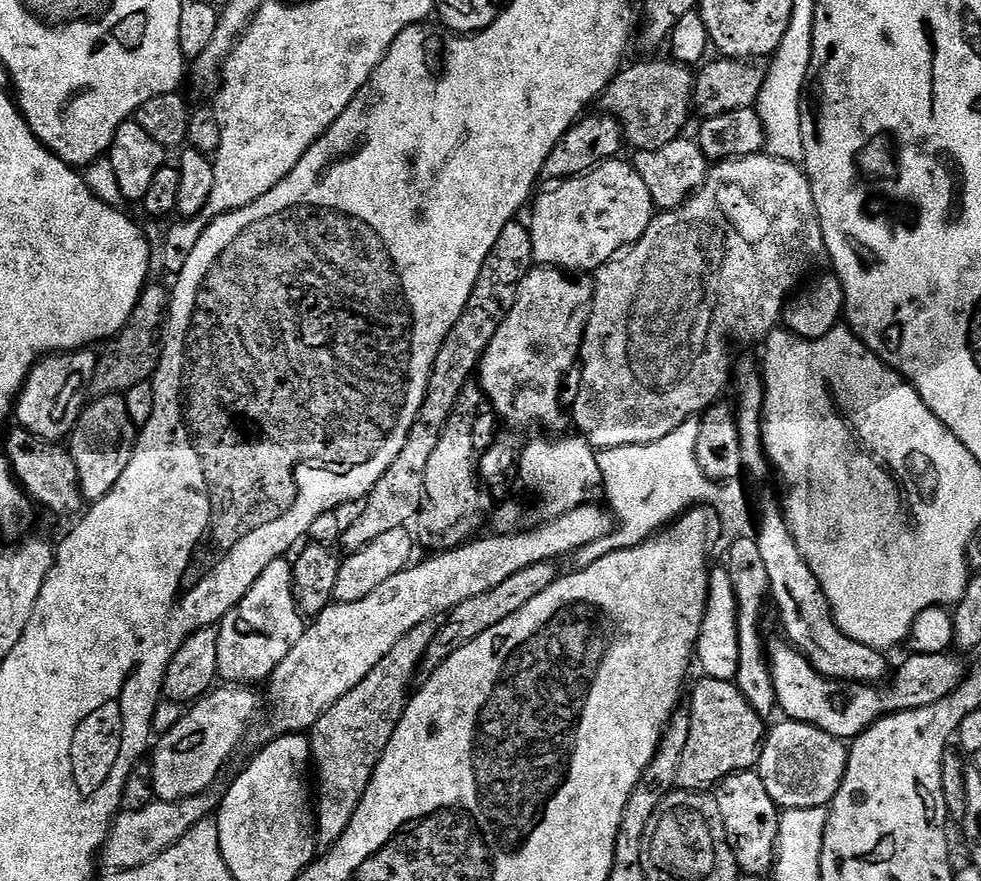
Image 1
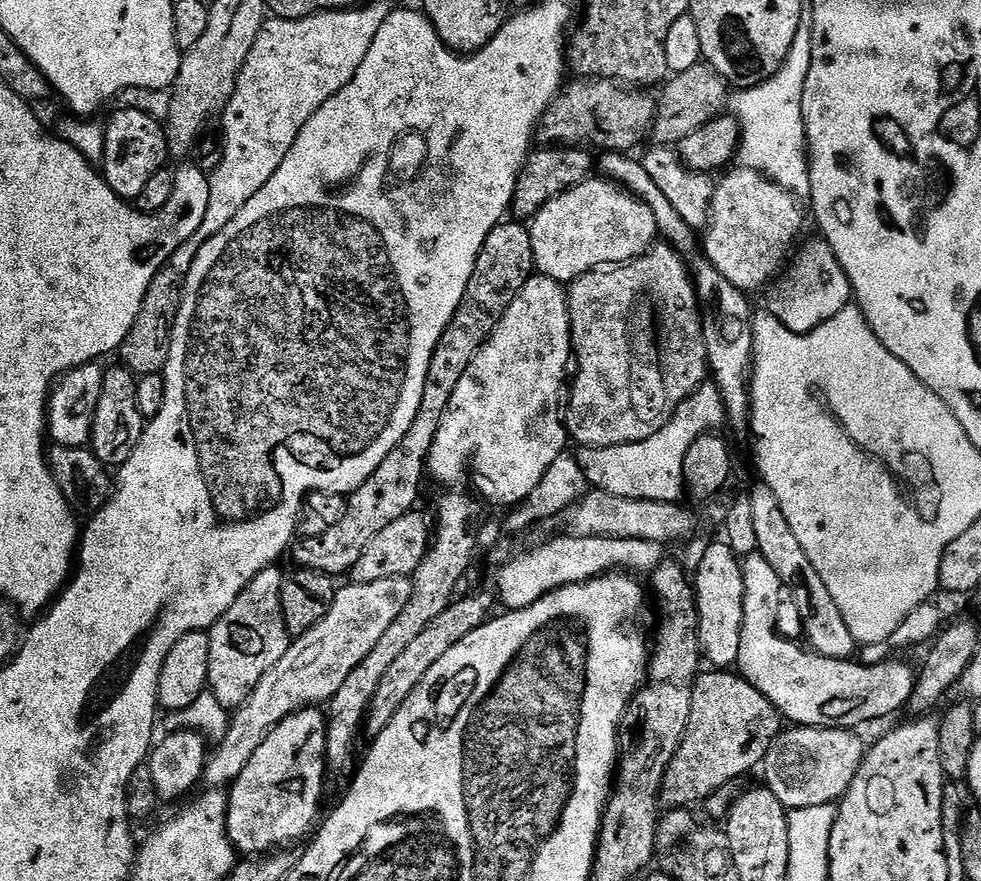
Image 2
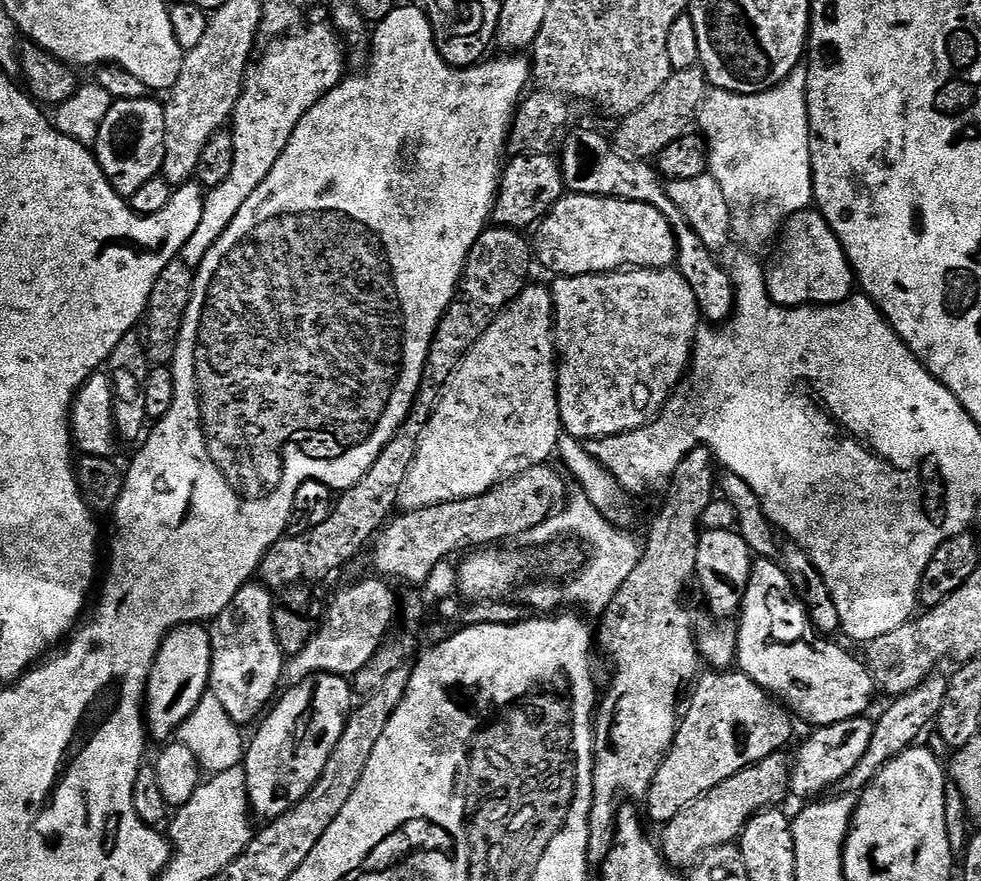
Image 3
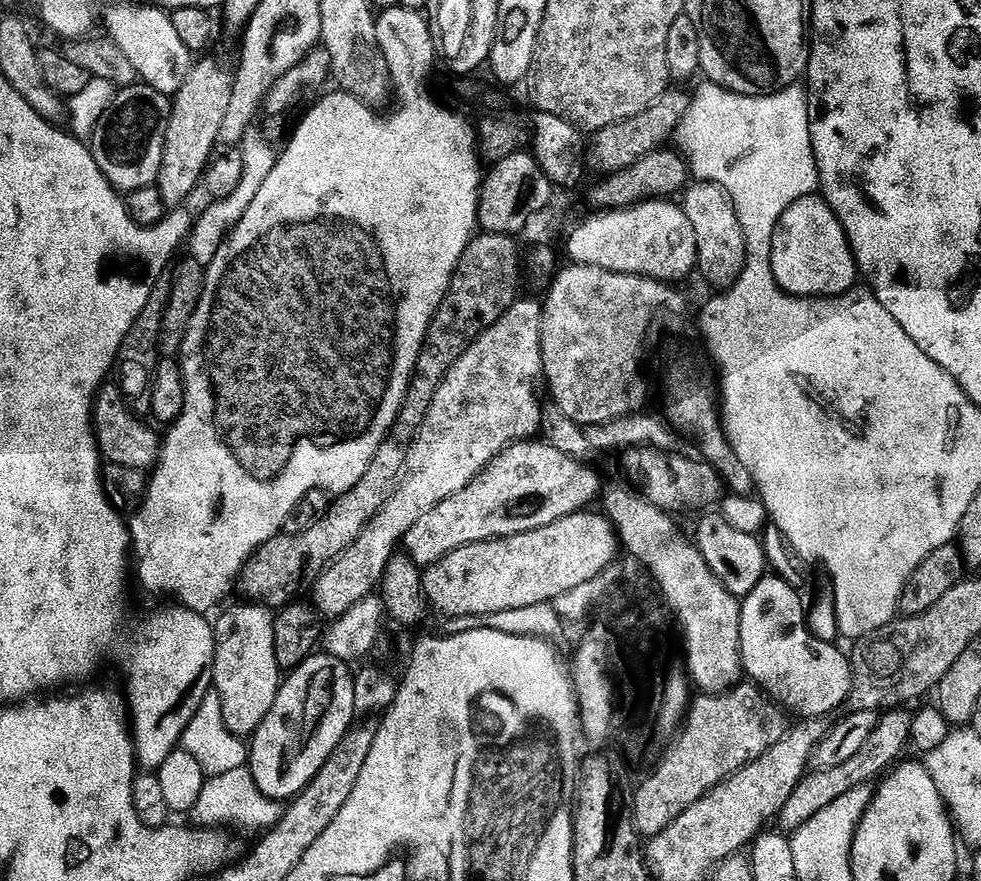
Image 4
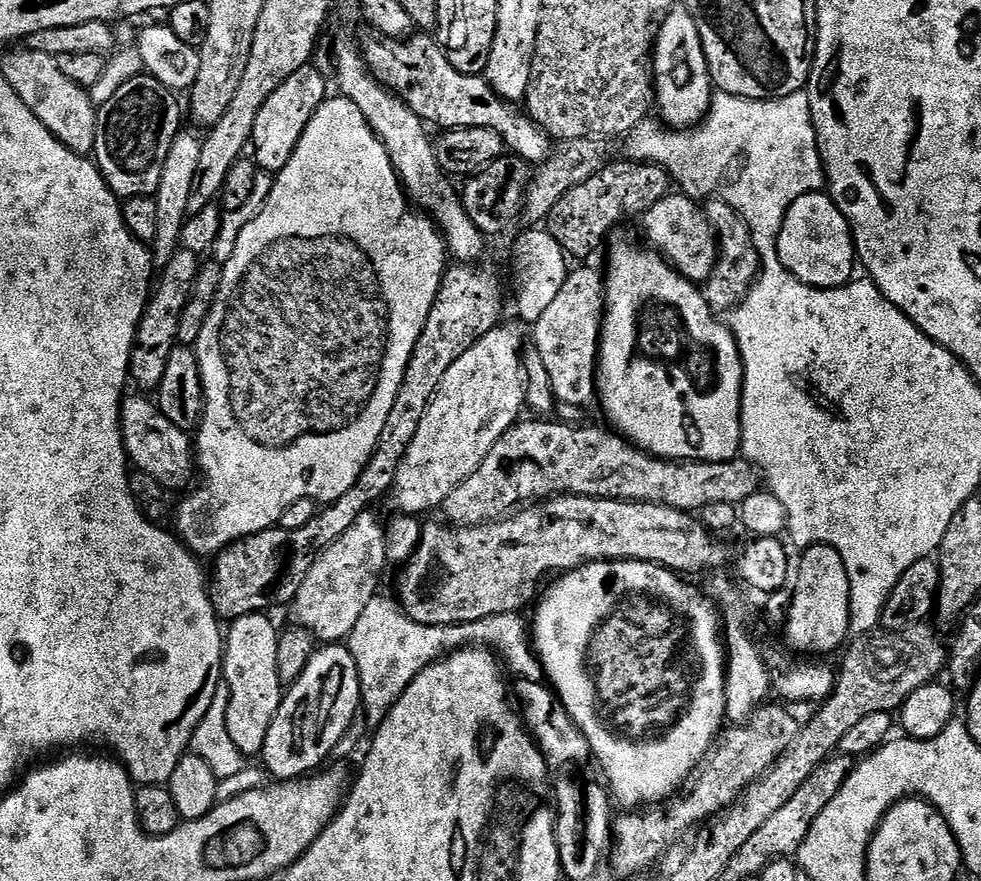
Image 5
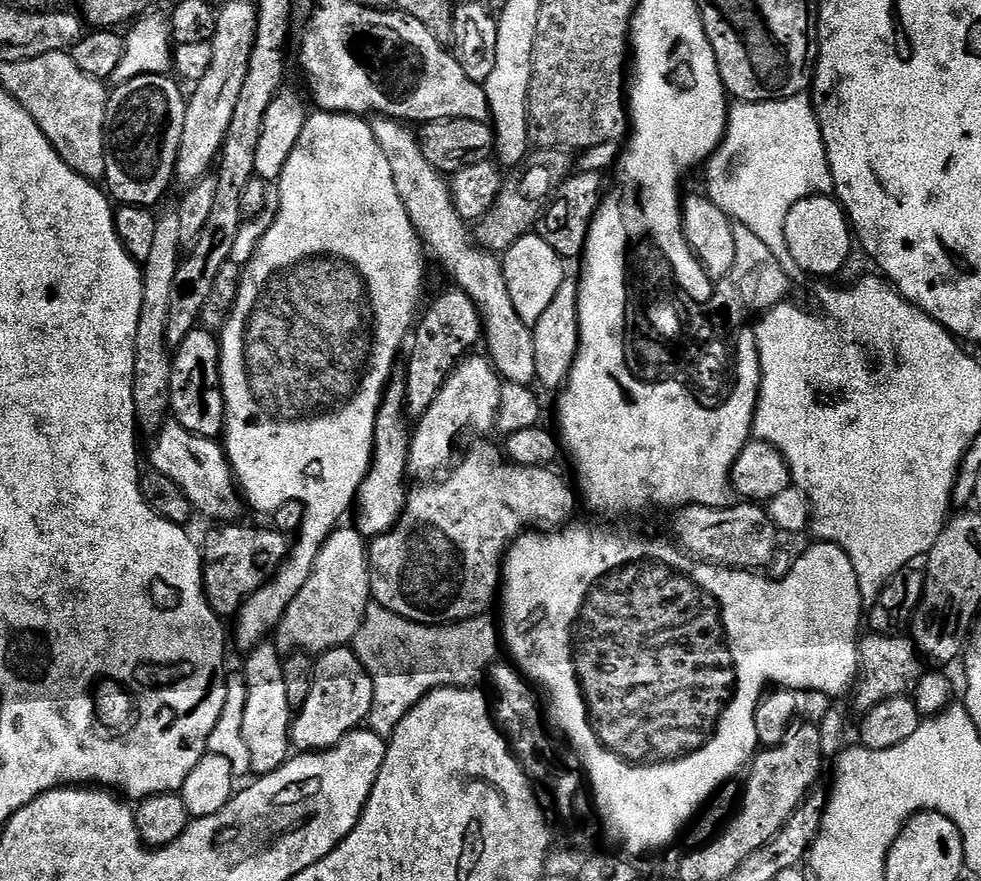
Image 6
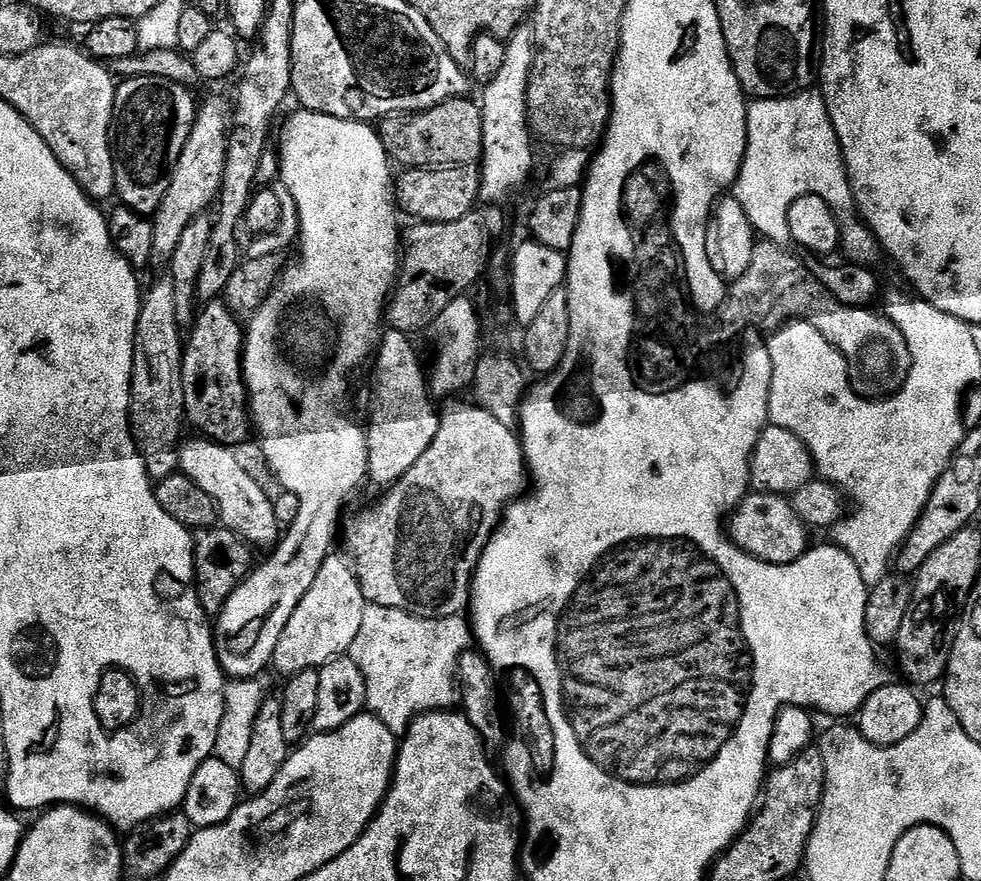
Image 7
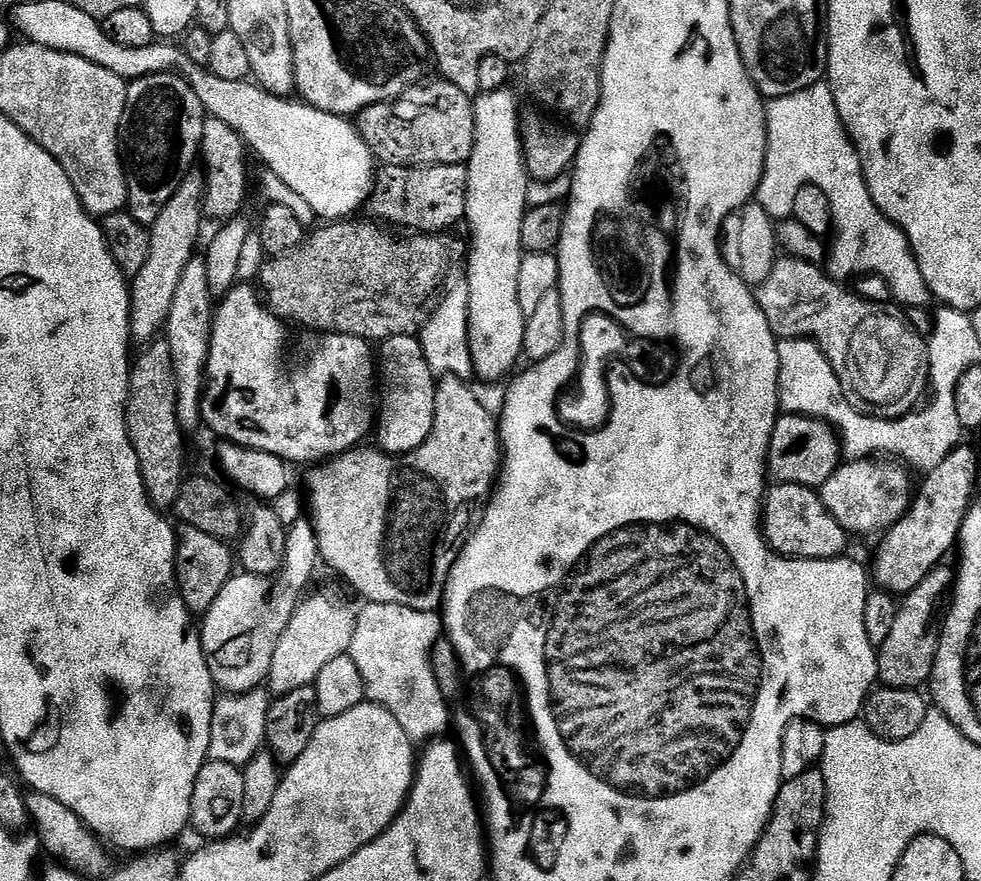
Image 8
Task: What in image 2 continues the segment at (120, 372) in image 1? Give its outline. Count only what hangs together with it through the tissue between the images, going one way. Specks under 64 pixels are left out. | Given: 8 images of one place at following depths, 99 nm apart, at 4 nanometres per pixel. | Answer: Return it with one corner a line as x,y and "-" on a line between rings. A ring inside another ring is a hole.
165,266
158,274
154,274
154,282
150,282
150,290
146,290
146,298
142,298
142,310
138,310
138,318
134,318
130,334
126,334
118,349
118,356
124,359
121,360
123,367
137,377
163,373
168,361
168,347
172,341
172,327
180,309
181,295
181,273

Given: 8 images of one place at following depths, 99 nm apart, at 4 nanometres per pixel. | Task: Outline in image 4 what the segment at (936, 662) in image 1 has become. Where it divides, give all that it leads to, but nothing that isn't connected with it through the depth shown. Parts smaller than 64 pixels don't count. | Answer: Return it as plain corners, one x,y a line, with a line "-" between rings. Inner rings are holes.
765,574
756,586
754,590
748,596
743,597
740,605
740,657
744,661
744,669
749,676
775,703
779,704
781,709
787,710
789,713
797,712
797,717
800,718
828,718
831,717
831,712
835,708
844,708
848,695
852,693
852,662
847,655
844,656
836,649
835,643
828,643
826,641
820,641
818,637
813,636
811,629
809,628
809,621
806,619
806,604
800,601
801,593
796,591
787,584
777,574

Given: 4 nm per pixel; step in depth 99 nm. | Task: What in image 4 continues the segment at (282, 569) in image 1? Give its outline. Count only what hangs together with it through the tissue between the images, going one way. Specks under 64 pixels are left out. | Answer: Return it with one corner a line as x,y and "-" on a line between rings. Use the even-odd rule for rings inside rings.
251,602
241,603
241,608
232,608
220,621
215,621
216,661
212,667
214,691
222,698
222,718
226,718
226,726
235,736
250,738
262,726
266,714
270,714
270,706
274,706
274,698
278,698
278,690
282,683
282,673
278,666
278,658
274,658
274,626
276,621
269,609

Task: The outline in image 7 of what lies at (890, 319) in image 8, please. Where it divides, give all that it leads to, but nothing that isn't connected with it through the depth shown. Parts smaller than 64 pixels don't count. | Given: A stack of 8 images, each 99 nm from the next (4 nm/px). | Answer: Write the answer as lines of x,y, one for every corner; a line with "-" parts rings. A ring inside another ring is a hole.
757,241
749,269
729,285
723,303
714,314
713,328
703,333
702,339
715,344
733,343
748,327
768,334
794,320
806,321
846,357
854,391
861,398
875,395
878,382
888,379
892,372
892,356
887,343
899,341
900,332
891,320
874,313
873,309
842,305
808,272
803,259
784,250
772,241

